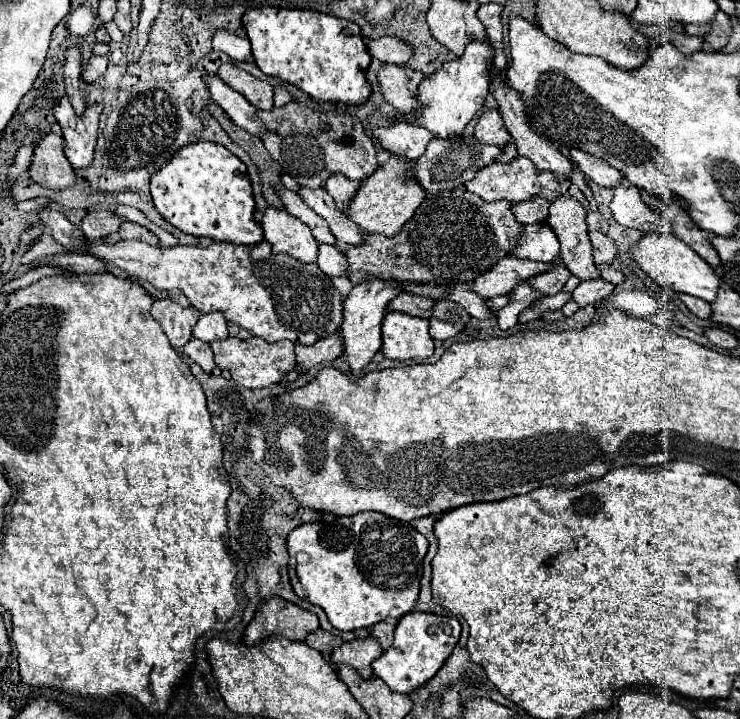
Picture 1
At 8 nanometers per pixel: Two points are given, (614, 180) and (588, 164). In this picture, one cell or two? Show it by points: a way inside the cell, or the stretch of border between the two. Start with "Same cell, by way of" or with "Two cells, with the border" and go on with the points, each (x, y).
Same cell, by way of (601, 171)

